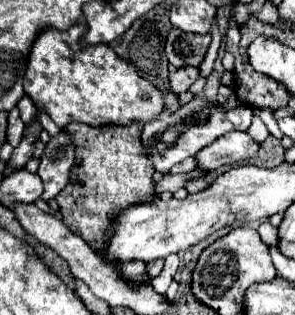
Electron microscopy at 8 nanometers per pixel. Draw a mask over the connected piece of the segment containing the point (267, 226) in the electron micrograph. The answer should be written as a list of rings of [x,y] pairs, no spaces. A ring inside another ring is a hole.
[[[269,221],[261,223],[257,232],[259,233],[263,242],[268,246],[278,246],[277,227],[274,227]]]

